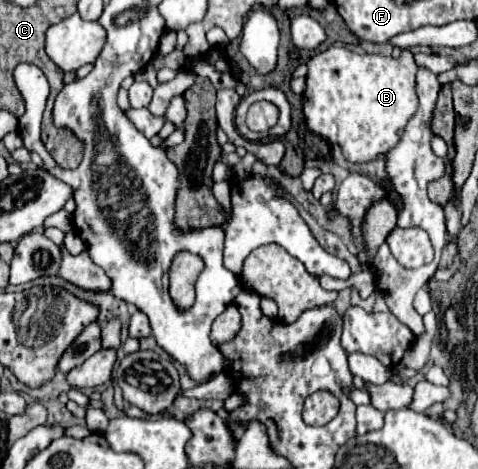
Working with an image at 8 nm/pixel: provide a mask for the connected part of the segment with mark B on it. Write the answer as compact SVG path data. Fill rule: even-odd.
M331 45L307 61L307 89L303 93L303 113L307 127L337 143L343 157L351 163L369 163L385 157L395 143L411 115L415 115L419 99L415 95L417 65L411 51L401 57L359 55L345 47Z

